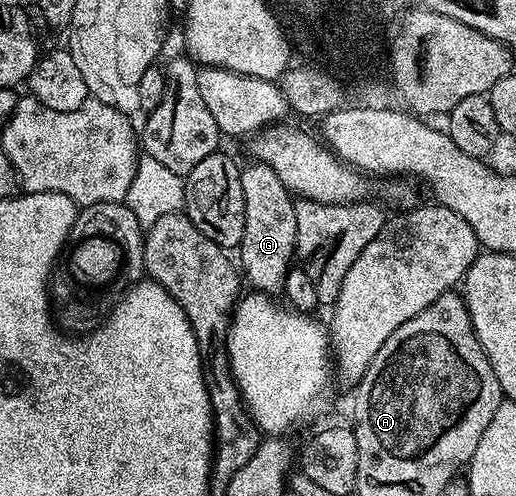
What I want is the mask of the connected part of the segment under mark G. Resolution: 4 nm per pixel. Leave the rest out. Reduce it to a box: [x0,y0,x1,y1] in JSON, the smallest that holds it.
[239,161,297,293]

